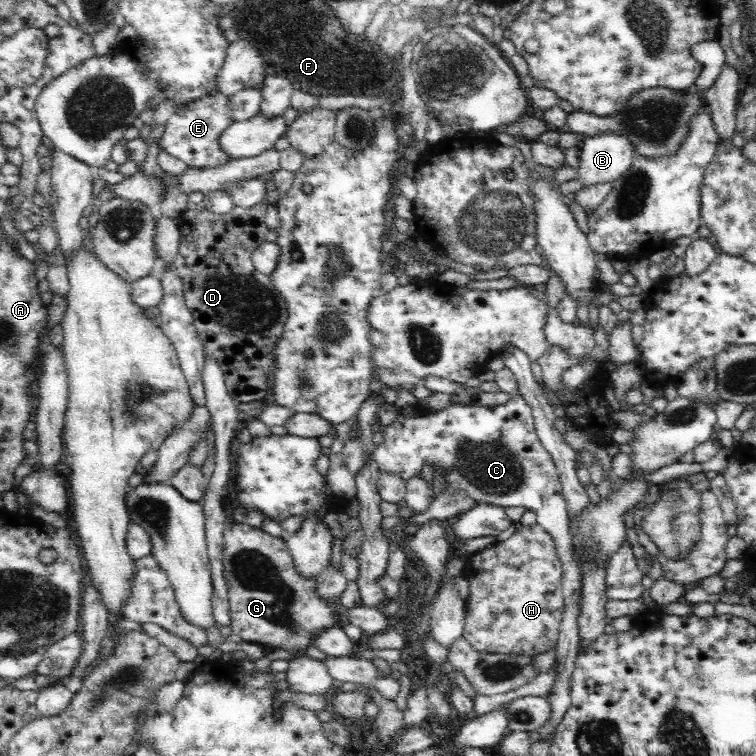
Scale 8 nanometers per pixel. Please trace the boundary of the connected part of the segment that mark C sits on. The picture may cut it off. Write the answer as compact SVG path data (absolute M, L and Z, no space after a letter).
M516 390L506 403L491 407L449 402L436 413L417 407L414 409L414 416L399 414L390 426L382 429L382 438L382 442L372 452L372 458L381 471L394 473L406 482L420 475L425 463L432 463L434 471L439 467L443 469L446 487L460 489L462 493L478 501L478 504L486 503L502 508L522 506L527 511L532 510L536 513L536 522L554 539L563 570L564 614L556 646L558 675L550 694L542 701L549 706L550 718L538 730L543 741L552 740L550 737L554 736L555 728L572 700L570 678L581 642L579 616L583 574L574 559L574 545L560 473L550 453L540 442L530 405Z

